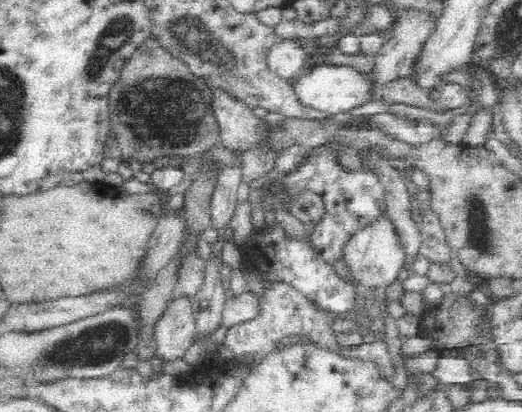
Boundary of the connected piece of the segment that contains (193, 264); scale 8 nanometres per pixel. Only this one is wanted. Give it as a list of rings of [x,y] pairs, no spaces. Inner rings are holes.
[[[195,252],[189,256],[181,266],[175,295],[192,302],[200,287],[204,285],[206,269],[207,262],[200,255]]]

